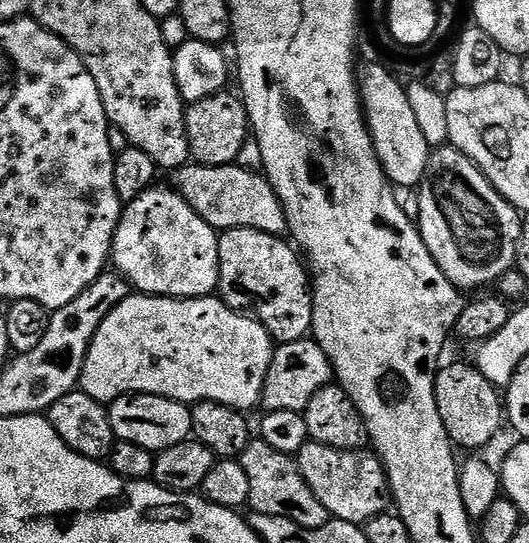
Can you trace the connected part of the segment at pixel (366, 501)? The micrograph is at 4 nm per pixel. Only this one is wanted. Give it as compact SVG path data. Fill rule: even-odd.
M310 443L299 454L302 473L309 481L317 498L338 521L349 521L364 526L382 516L391 505L391 486L384 461L373 451L336 449L330 445Z

